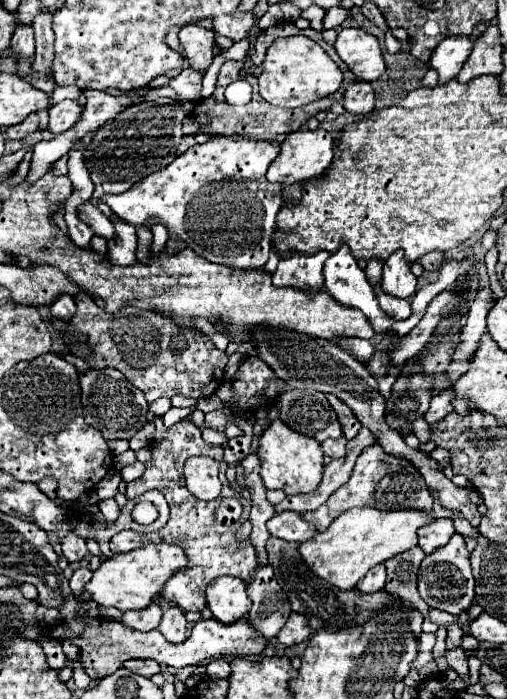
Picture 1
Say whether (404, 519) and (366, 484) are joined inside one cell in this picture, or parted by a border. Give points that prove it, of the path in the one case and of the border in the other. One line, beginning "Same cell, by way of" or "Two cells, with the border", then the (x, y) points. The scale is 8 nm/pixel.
Two cells, with the border (317, 533), (325, 532), (335, 518), (338, 518), (343, 512), (356, 507), (371, 507), (382, 511), (420, 510), (424, 511), (425, 514), (432, 515)

